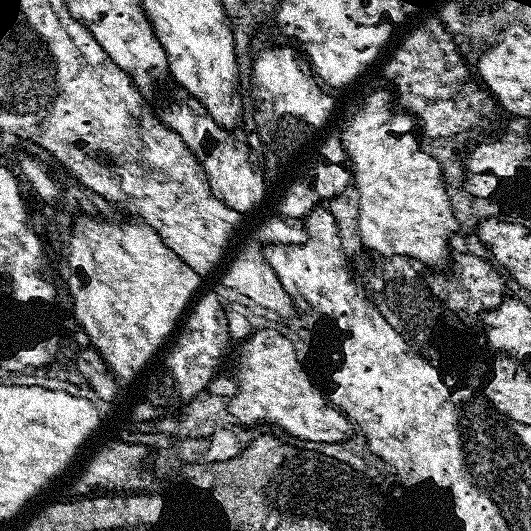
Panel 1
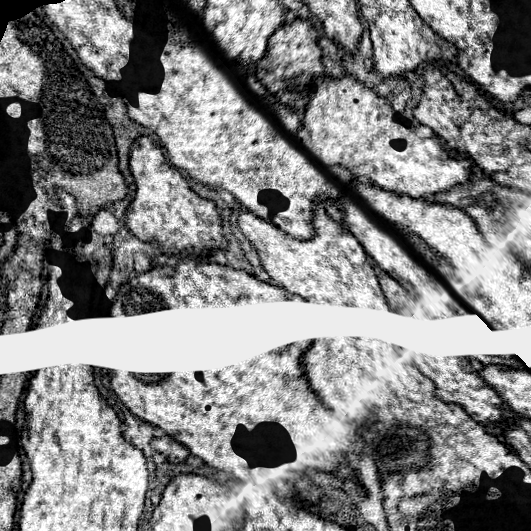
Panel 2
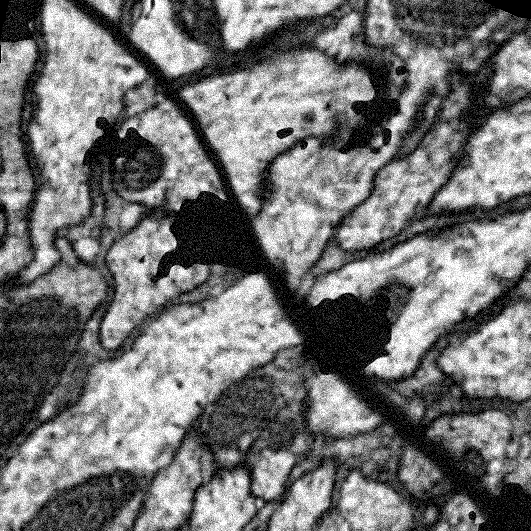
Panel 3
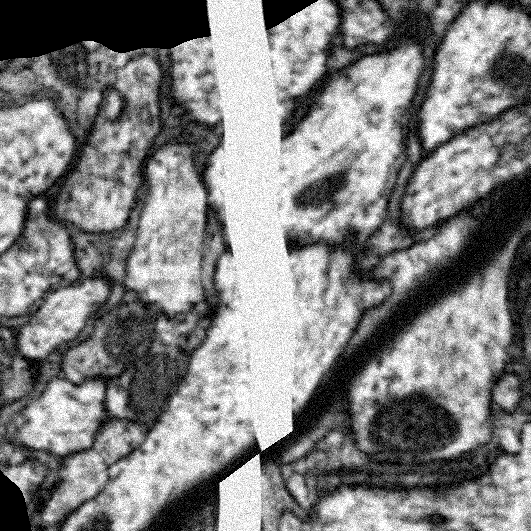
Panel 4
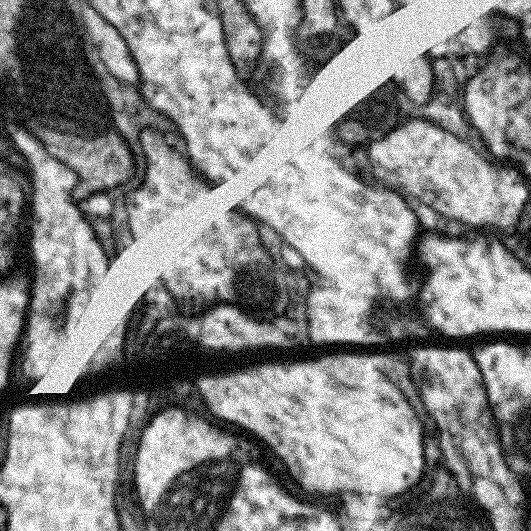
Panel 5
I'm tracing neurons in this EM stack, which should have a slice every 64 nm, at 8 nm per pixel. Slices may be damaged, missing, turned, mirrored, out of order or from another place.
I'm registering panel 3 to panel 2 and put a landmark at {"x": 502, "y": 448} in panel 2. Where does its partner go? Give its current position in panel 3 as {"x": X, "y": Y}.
{"x": 451, "y": 98}

